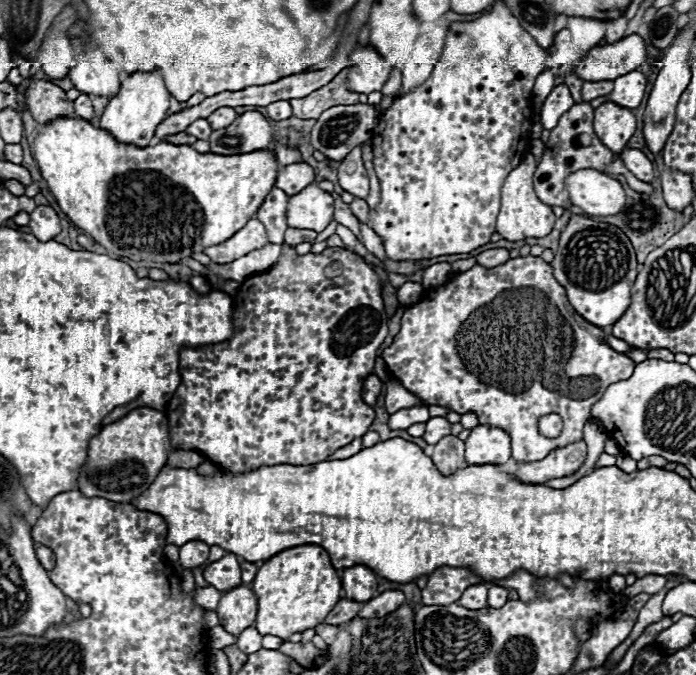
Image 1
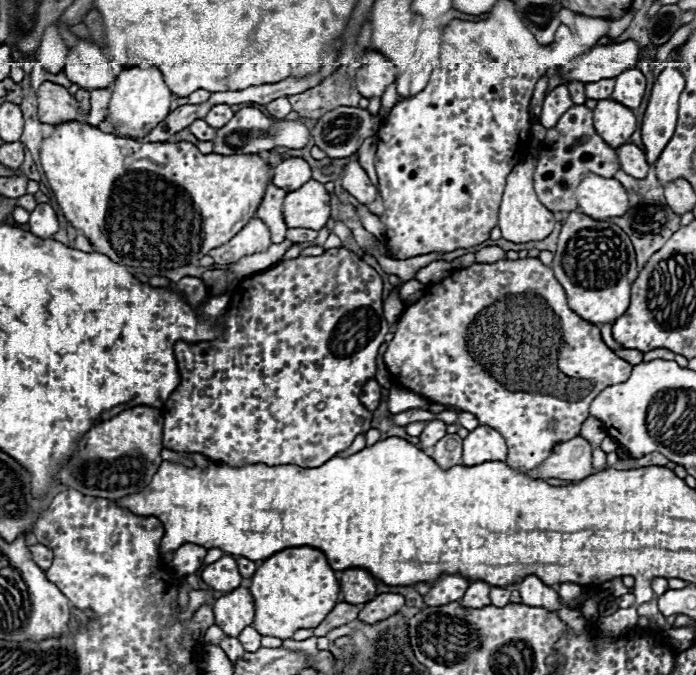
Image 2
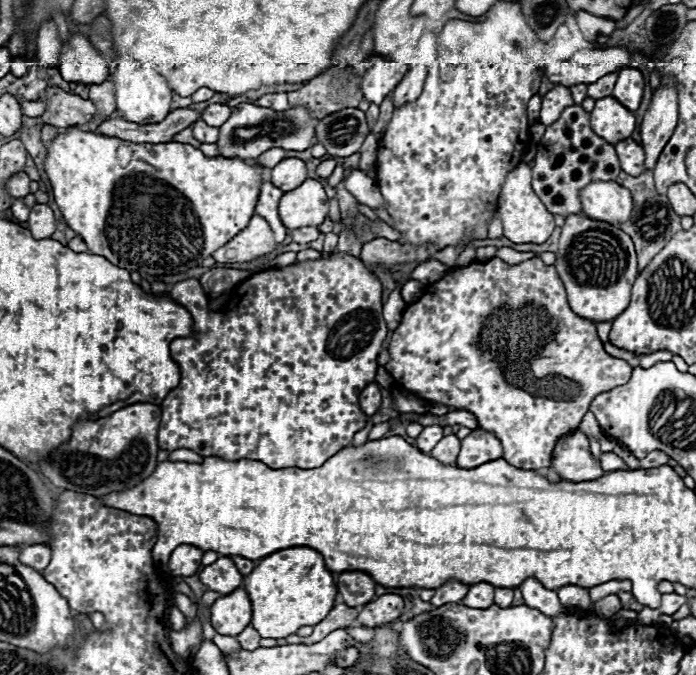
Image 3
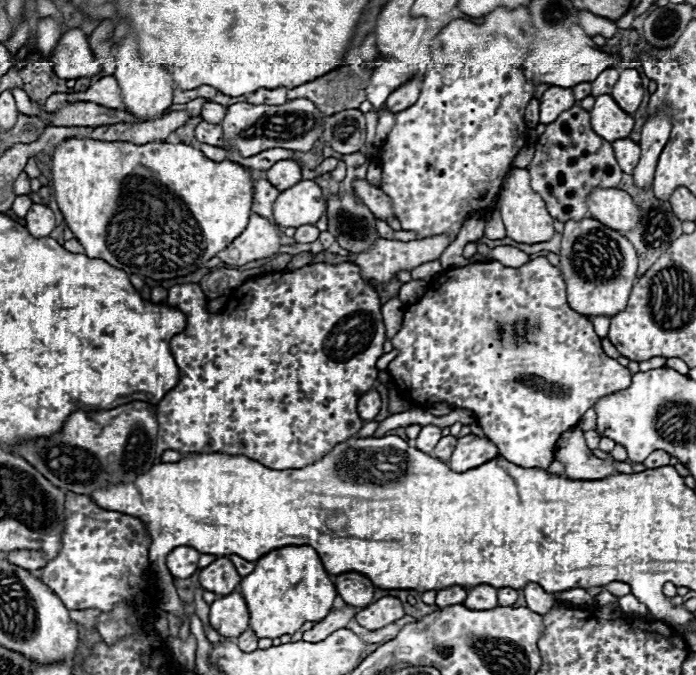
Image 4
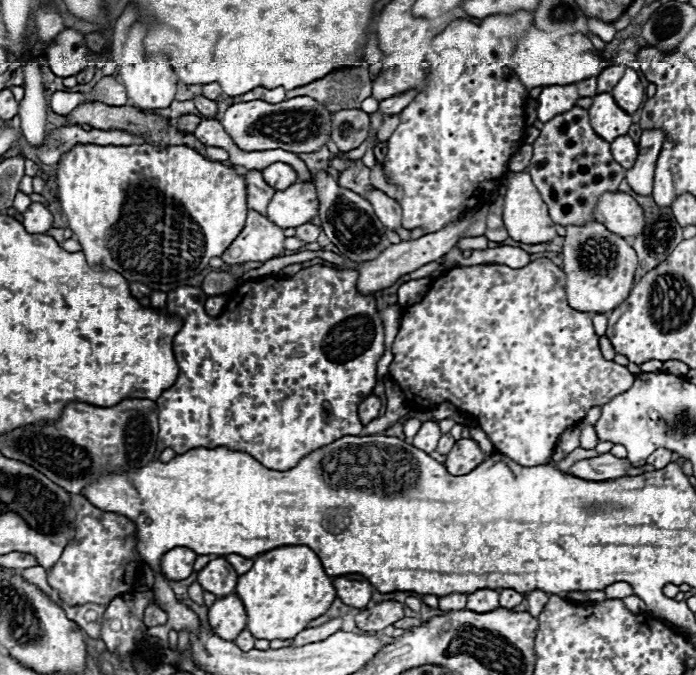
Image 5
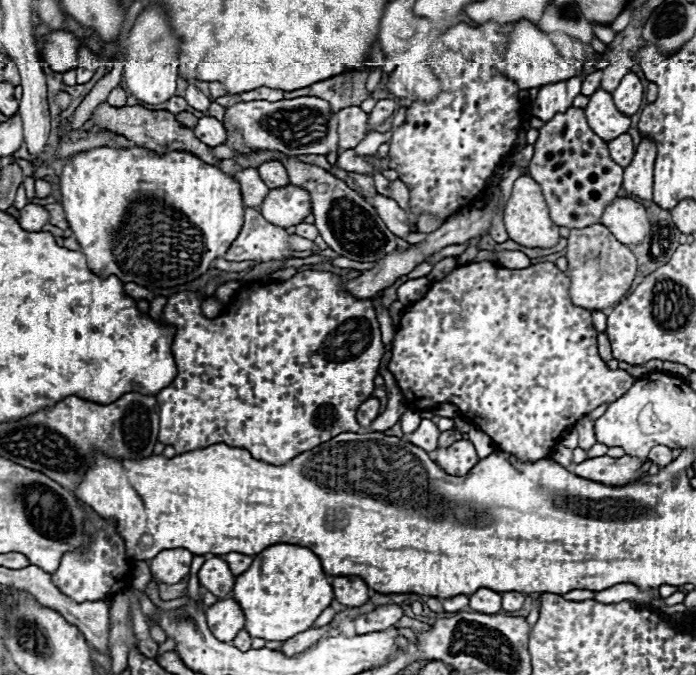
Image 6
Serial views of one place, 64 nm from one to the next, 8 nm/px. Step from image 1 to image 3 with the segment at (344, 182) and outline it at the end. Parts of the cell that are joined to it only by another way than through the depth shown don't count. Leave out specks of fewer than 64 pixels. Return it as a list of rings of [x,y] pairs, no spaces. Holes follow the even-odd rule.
[[[350,168],[344,176],[344,182],[346,182],[346,190],[360,202],[360,204],[366,204],[370,208],[378,208],[378,206],[384,206],[384,200],[382,200],[382,194],[378,190],[378,186],[374,184],[372,178],[368,178],[362,170],[358,168]]]

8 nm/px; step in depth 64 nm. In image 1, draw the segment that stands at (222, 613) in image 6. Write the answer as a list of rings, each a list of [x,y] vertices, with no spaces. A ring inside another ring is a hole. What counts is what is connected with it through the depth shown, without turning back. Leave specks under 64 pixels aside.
[[[240,584],[232,590],[228,590],[216,608],[220,624],[234,636],[238,636],[242,630],[254,624],[256,612],[258,612],[258,598],[252,592],[252,588]]]

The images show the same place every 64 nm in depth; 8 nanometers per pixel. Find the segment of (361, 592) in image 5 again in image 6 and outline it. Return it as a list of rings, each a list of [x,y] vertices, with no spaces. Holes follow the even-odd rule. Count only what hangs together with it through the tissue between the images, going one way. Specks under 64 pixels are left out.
[[[336,576],[332,580],[332,588],[334,588],[336,600],[350,608],[360,608],[370,598],[370,590],[366,582],[358,576]]]

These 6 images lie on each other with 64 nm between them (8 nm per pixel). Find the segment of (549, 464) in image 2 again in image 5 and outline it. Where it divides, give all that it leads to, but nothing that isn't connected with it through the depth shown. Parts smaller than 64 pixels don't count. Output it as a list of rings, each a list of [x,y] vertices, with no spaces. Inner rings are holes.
[[[568,428],[562,438],[558,440],[558,448],[564,452],[564,454],[570,454],[574,452],[576,448],[580,448],[580,428]],[[602,454],[598,458],[588,458],[588,460],[578,460],[570,466],[568,474],[582,478],[582,480],[614,480],[620,476],[626,476],[626,468],[632,466],[628,460],[620,460],[612,454]]]

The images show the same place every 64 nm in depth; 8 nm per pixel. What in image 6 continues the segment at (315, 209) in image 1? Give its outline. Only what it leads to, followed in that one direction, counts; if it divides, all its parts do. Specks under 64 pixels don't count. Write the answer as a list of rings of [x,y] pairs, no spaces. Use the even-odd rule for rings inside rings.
[[[288,184],[284,188],[272,188],[260,212],[270,224],[290,228],[302,224],[312,214],[312,200],[304,188]]]

